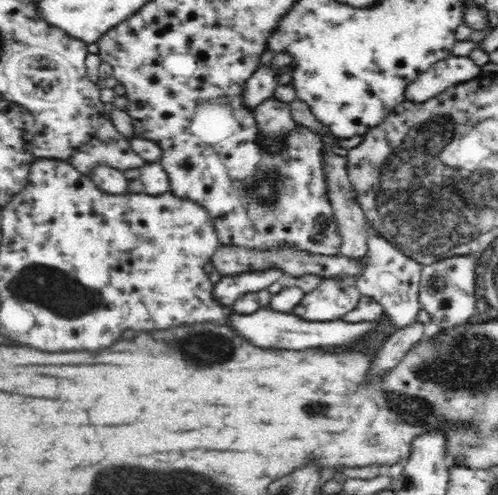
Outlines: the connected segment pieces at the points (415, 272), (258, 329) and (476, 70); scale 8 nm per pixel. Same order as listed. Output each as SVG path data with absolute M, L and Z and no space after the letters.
M369 225L365 266L356 277L356 287L360 294L373 298L381 312L389 317L396 328L402 328L417 320L420 309L420 280L422 265L408 258L400 249L390 245L372 225Z
M262 308L253 314L238 314L233 312L228 318L228 326L236 333L256 346L262 348L277 348L286 350L306 350L325 346L357 345L361 340L377 326L377 320L364 322L346 322L342 319L332 321L306 321L292 313L280 313L273 309Z
M450 56L446 60L434 63L426 72L422 72L416 80L407 84L405 100L410 102L426 102L446 88L476 79L481 75L480 66L469 57Z

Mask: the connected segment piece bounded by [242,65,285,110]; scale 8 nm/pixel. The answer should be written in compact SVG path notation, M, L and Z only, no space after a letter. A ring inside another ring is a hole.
M270 65L258 67L244 84L242 105L254 110L261 102L272 97L278 88L278 77L282 74L285 75L285 68L272 69Z

